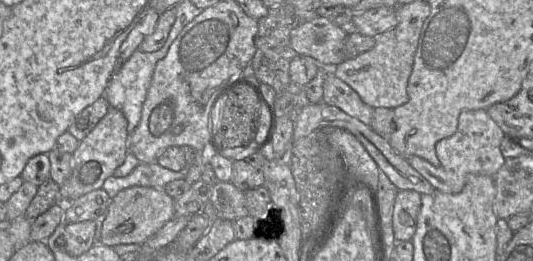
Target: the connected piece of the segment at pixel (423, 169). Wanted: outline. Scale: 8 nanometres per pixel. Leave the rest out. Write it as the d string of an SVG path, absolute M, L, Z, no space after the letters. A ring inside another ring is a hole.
M463 110L458 117L456 132L436 143L435 149L441 163L440 167L435 167L425 159L414 155L407 160L436 190L456 194L464 188L469 174L495 176L505 162L500 149L504 136L503 130L487 110Z

